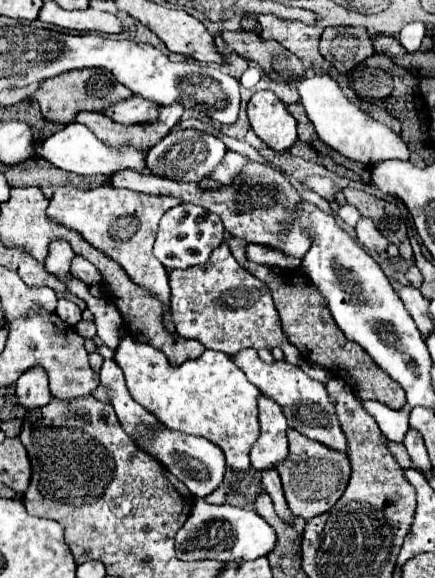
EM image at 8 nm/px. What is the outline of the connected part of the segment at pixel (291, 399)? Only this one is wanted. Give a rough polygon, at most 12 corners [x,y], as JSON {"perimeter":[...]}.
{"perimeter":[[253,348],[231,357],[291,429],[337,451],[345,435],[325,387]]}

